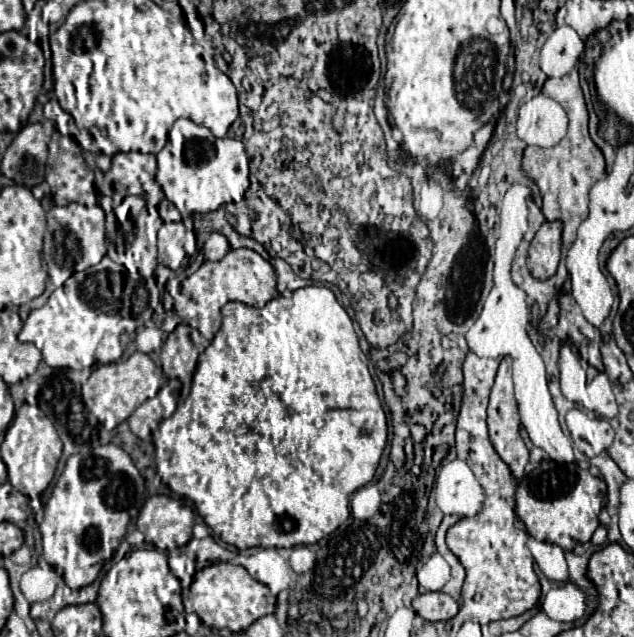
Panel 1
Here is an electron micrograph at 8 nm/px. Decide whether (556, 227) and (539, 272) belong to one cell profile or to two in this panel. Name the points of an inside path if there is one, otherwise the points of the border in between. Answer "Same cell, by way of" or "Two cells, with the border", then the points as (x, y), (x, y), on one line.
Same cell, by way of (546, 251)

